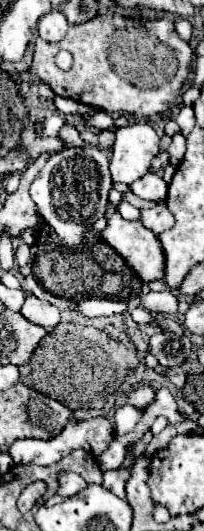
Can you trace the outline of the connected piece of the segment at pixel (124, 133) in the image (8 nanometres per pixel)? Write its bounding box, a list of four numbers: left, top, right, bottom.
[110,123,160,183]

